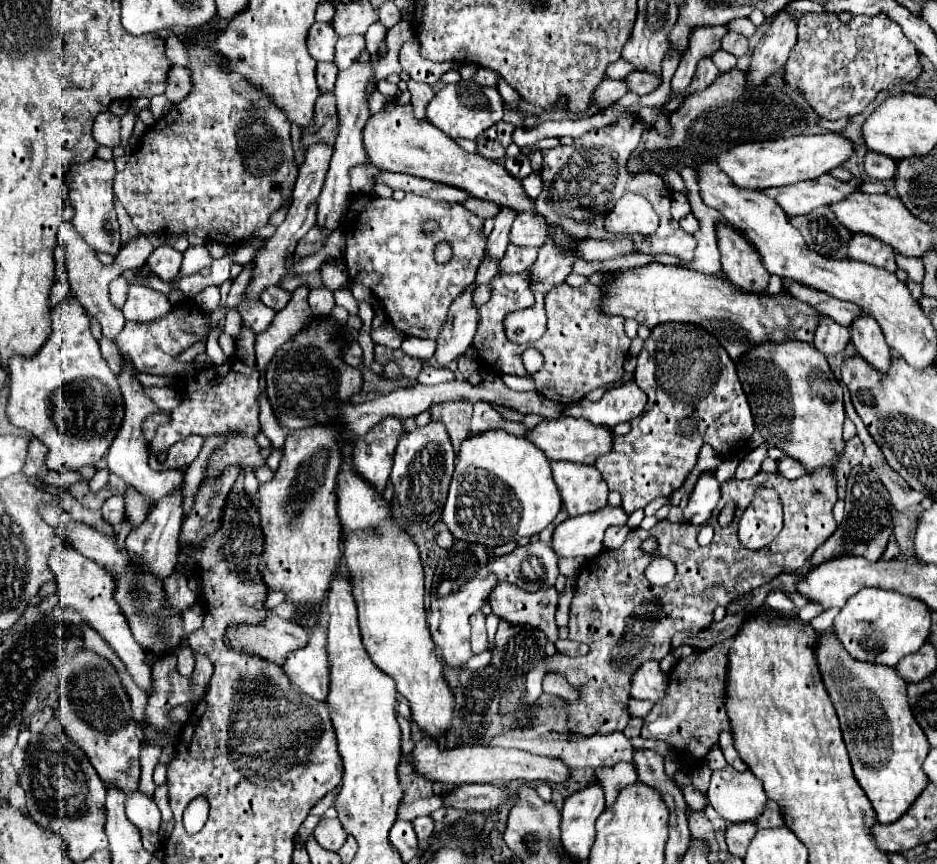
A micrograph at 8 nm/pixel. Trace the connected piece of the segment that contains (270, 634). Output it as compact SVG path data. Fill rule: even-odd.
M270 614L258 626L234 626L226 634L226 642L246 654L256 654L274 664L286 662L286 654L306 648L308 628Z

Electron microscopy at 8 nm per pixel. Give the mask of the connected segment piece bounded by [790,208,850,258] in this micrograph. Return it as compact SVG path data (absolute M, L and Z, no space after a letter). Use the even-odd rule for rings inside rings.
M826 208L826 212L814 212L790 220L800 220L800 230L806 236L804 240L812 250L826 258L846 258L850 230L838 222L830 208Z

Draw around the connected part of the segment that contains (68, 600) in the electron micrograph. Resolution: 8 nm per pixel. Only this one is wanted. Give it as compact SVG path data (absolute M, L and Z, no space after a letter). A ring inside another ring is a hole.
M72 546L56 548L50 558L50 568L54 570L56 580L58 580L60 600L74 612L82 614L82 618L90 624L90 628L94 628L108 642L108 646L118 654L118 658L124 662L124 666L128 670L128 674L134 678L136 686L146 690L150 696L152 694L152 668L146 662L148 654L134 640L130 626L128 626L128 622L114 598L114 590L116 590L114 574L110 574L110 570L98 566L94 560L88 560L86 556L82 556Z

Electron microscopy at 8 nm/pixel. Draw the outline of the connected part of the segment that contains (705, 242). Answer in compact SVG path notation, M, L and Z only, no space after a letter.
M686 168L682 172L682 178L684 178L686 188L690 190L688 200L690 200L690 206L692 206L692 214L700 222L700 230L694 234L694 238L698 242L696 252L694 252L694 260L685 263L676 256L659 254L654 256L654 261L665 265L698 270L698 272L704 272L704 274L718 274L720 272L720 252L718 252L718 246L716 246L716 226L714 224L718 220L724 222L724 218L718 214L718 210L712 210L712 208L708 208L702 202L698 186L696 186L696 174L694 174L694 170Z

